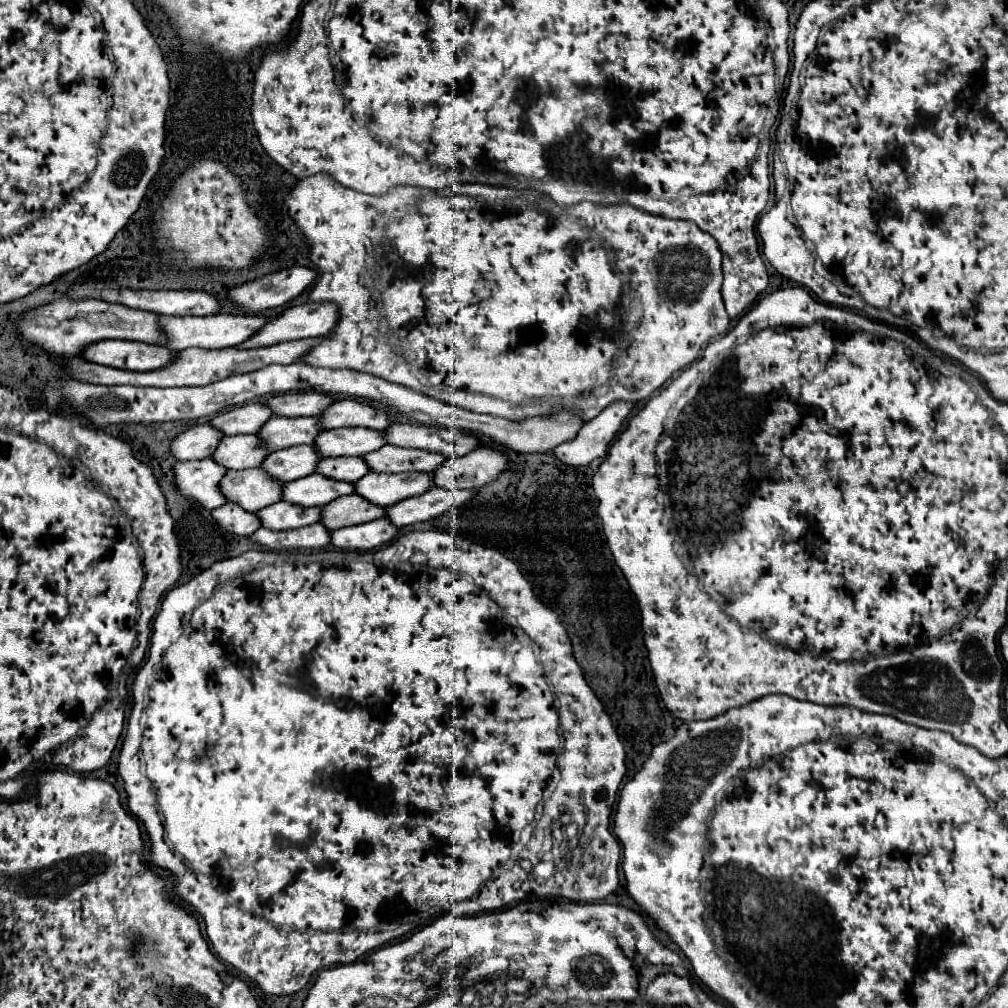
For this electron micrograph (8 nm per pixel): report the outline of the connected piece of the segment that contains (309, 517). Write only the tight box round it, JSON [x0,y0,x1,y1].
[256,501,322,531]

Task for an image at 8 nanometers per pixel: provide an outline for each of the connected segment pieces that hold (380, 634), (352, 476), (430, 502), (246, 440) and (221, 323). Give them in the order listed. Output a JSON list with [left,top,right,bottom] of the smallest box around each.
[[118,531,626,995],[316,457,368,483],[386,487,476,527],[212,435,270,471],[158,315,266,351]]

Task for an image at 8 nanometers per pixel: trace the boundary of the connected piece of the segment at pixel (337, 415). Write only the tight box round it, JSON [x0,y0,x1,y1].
[318,399,390,431]

